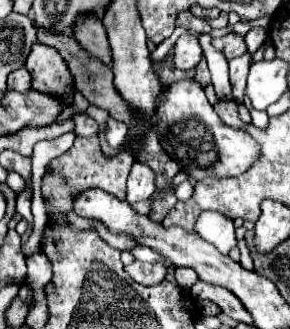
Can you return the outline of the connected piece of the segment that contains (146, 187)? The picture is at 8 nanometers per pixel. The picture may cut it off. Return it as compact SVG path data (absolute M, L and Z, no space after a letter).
M136 161L130 175L128 175L126 201L134 205L138 201L150 199L152 193L154 193L154 171L148 165Z

